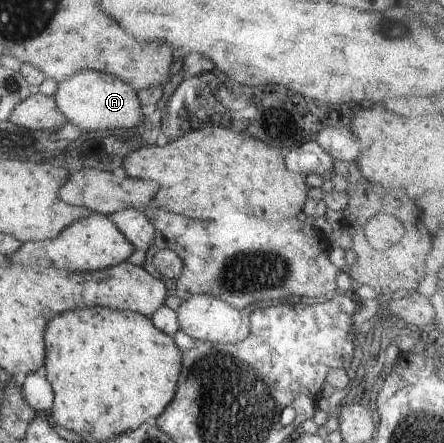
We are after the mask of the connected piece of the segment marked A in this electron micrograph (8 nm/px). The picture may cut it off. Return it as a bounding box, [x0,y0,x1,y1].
[55,70,145,132]

